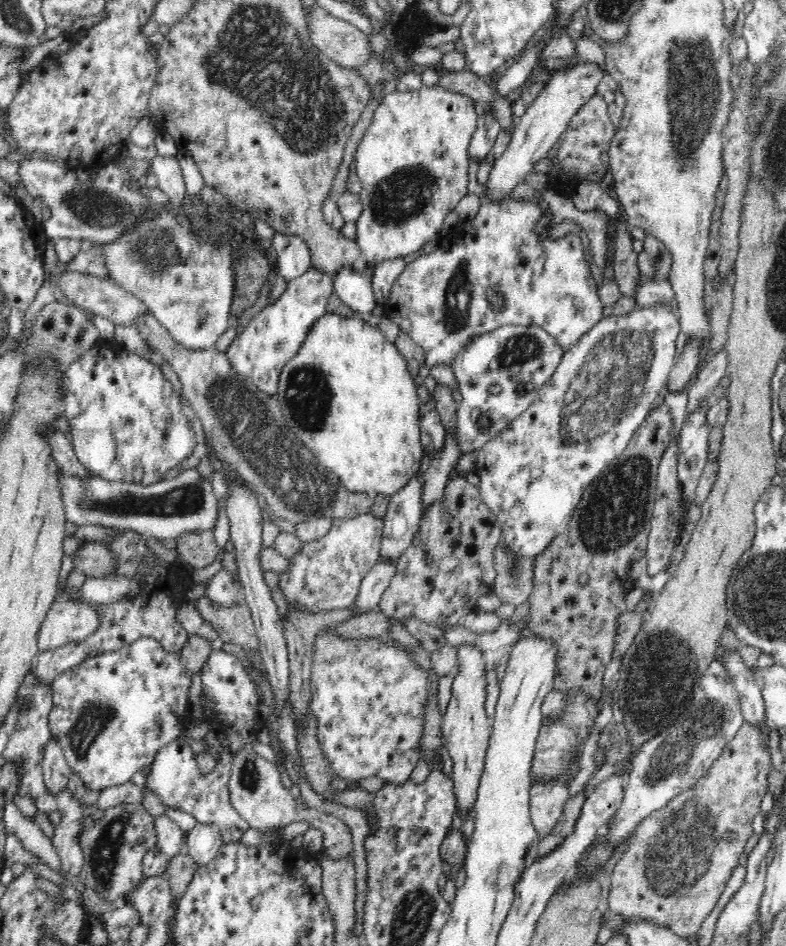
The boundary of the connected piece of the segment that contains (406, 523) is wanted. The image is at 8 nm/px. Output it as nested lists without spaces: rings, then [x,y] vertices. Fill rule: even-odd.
[[[414,473],[408,483],[388,498],[383,518],[380,559],[394,561],[412,544],[420,524],[422,506],[421,475]]]

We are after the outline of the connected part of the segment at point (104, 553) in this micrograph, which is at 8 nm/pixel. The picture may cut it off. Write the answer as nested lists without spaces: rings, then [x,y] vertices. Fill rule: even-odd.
[[[84,542],[73,560],[74,568],[86,577],[102,578],[116,566],[116,557],[104,543]]]

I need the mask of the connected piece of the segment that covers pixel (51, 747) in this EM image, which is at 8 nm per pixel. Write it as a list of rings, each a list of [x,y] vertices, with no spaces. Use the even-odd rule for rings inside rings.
[[[54,737],[44,748],[42,771],[45,788],[48,788],[53,796],[58,796],[61,790],[67,788],[73,771],[67,764],[62,748]]]

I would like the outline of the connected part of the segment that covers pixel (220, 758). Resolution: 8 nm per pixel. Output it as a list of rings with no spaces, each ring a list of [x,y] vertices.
[[[176,738],[156,754],[155,762],[150,766],[146,787],[158,794],[167,808],[180,810],[192,815],[198,823],[216,827],[222,835],[222,844],[236,842],[249,829],[248,822],[239,816],[230,801],[230,776],[232,775],[233,754],[223,751],[214,753],[217,765],[208,775],[200,773],[197,754],[192,751],[186,738]]]

